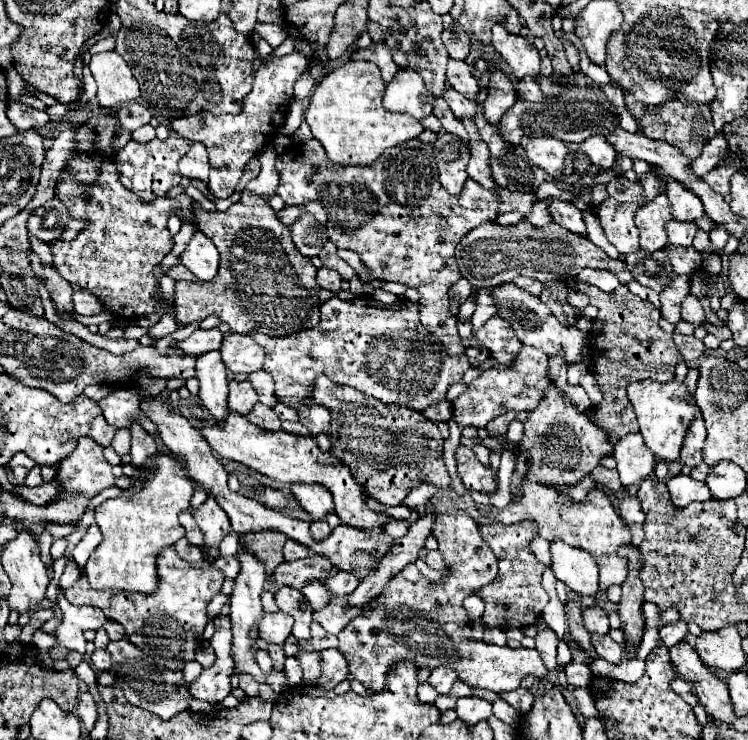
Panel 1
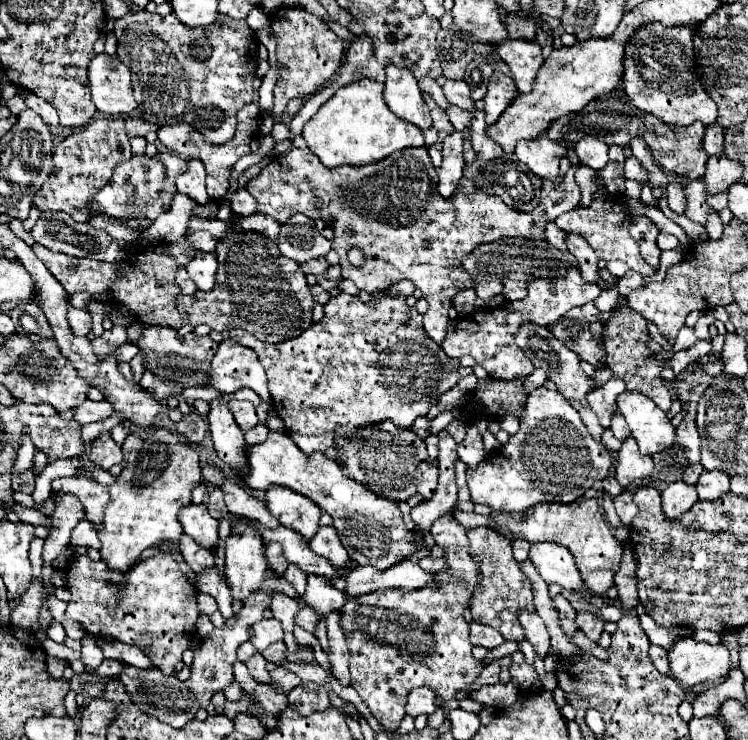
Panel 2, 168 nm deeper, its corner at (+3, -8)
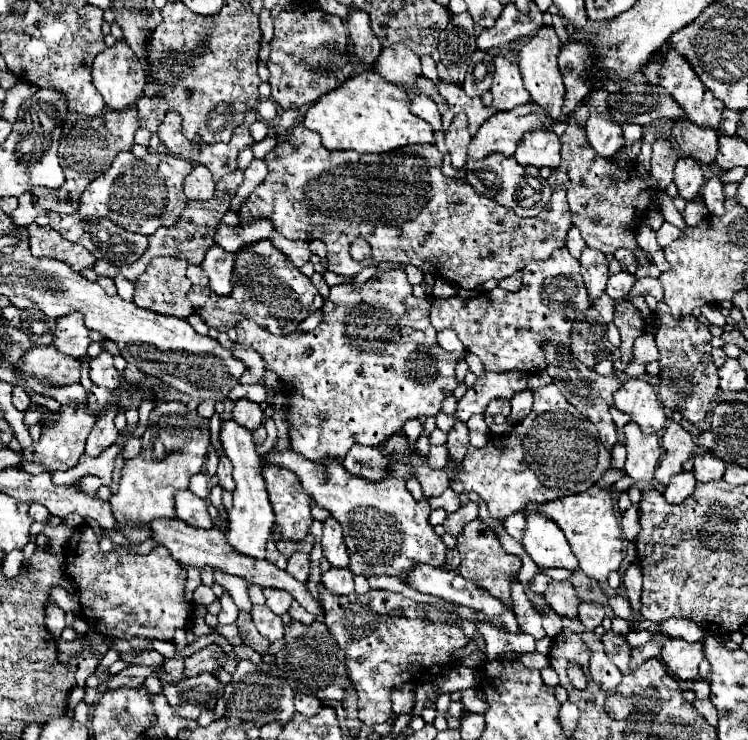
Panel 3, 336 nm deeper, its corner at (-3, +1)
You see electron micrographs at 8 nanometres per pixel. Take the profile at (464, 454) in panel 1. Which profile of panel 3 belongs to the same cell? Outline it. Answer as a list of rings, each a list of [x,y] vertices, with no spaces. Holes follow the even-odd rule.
[[[548,384],[534,392],[530,416],[512,428],[514,430],[506,436],[490,438],[484,448],[470,446],[458,474],[448,468],[450,488],[456,494],[476,492],[496,520],[522,512],[528,502],[544,504],[584,492],[610,468],[610,452],[602,446],[596,426],[578,414],[556,384]]]

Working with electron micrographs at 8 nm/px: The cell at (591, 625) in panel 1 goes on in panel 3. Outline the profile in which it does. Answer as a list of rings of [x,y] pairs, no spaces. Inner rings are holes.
[[[582,602],[582,604],[578,606],[578,618],[580,618],[580,622],[582,622],[588,630],[594,630],[596,626],[600,626],[602,620],[604,620],[604,616],[606,616],[606,610],[604,610],[602,604]]]

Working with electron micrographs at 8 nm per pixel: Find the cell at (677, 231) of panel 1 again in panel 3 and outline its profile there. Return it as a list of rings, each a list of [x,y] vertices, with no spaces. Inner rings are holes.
[[[664,222],[660,226],[660,230],[656,230],[656,240],[658,240],[658,246],[660,248],[666,248],[670,242],[674,242],[676,238],[680,236],[680,230],[668,222]]]

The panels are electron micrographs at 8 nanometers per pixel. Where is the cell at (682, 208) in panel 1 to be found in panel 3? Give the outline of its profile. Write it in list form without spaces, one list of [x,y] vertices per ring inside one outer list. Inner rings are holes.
[[[680,158],[676,164],[676,178],[674,178],[680,196],[684,200],[692,200],[706,182],[702,166],[694,158]]]

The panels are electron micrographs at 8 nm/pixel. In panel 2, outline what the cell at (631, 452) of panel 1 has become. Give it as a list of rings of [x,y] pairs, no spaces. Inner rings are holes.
[[[628,437],[622,443],[622,449],[618,451],[618,465],[616,465],[616,481],[622,489],[628,489],[632,483],[640,479],[648,479],[654,471],[652,457],[642,455],[638,451],[636,439]]]

